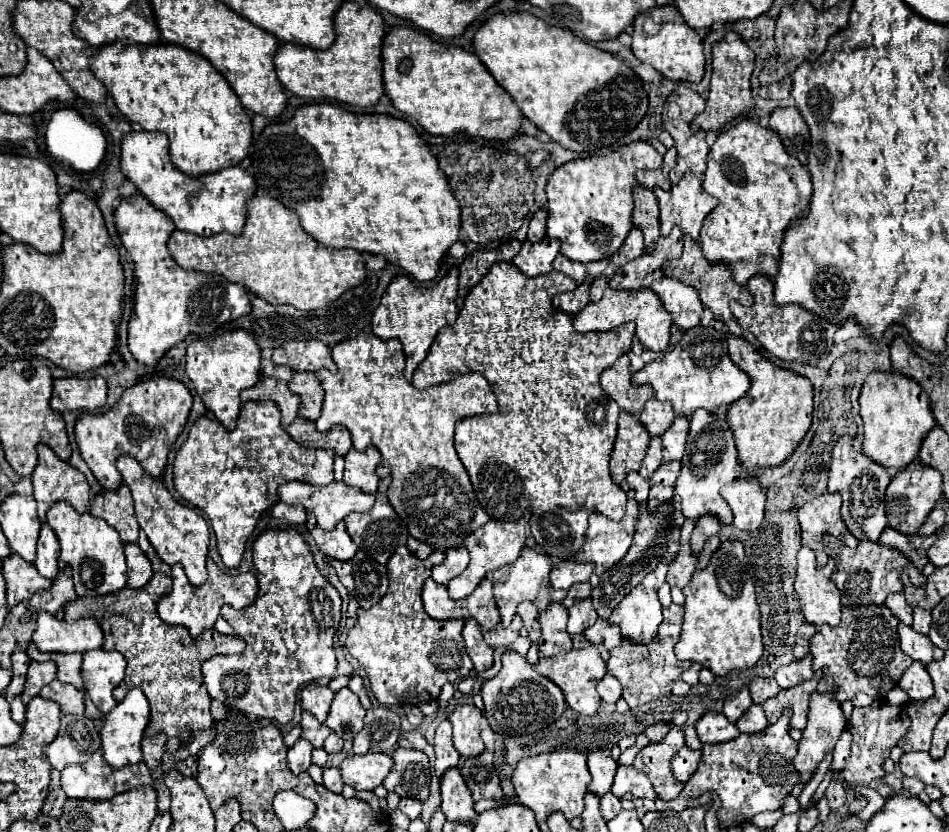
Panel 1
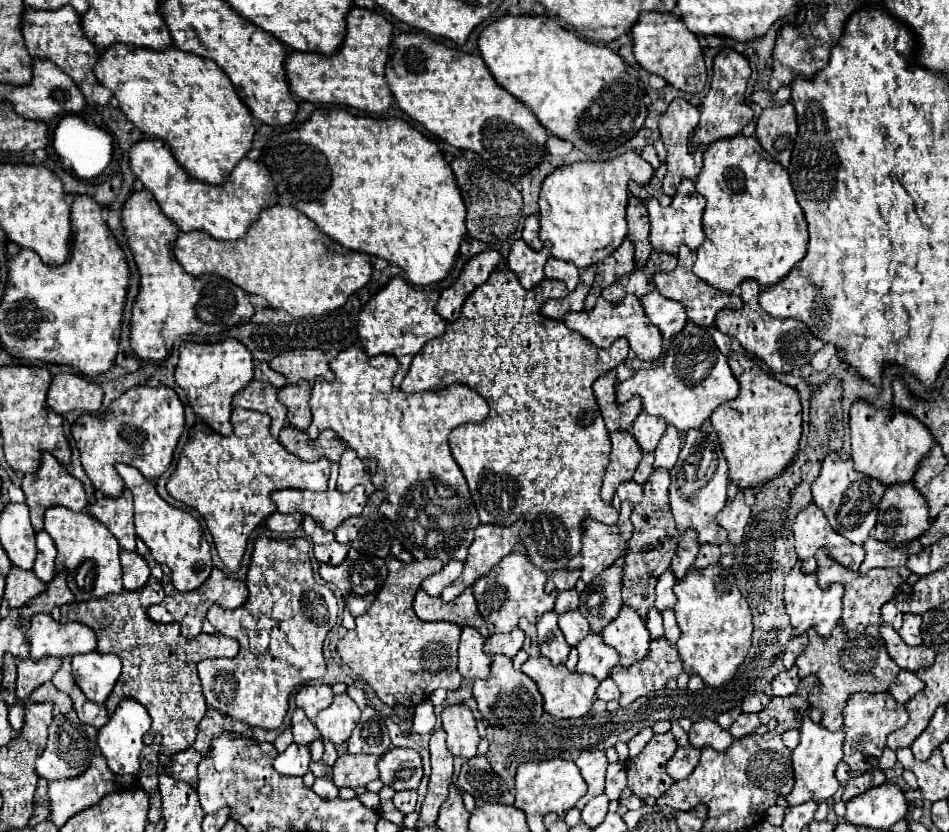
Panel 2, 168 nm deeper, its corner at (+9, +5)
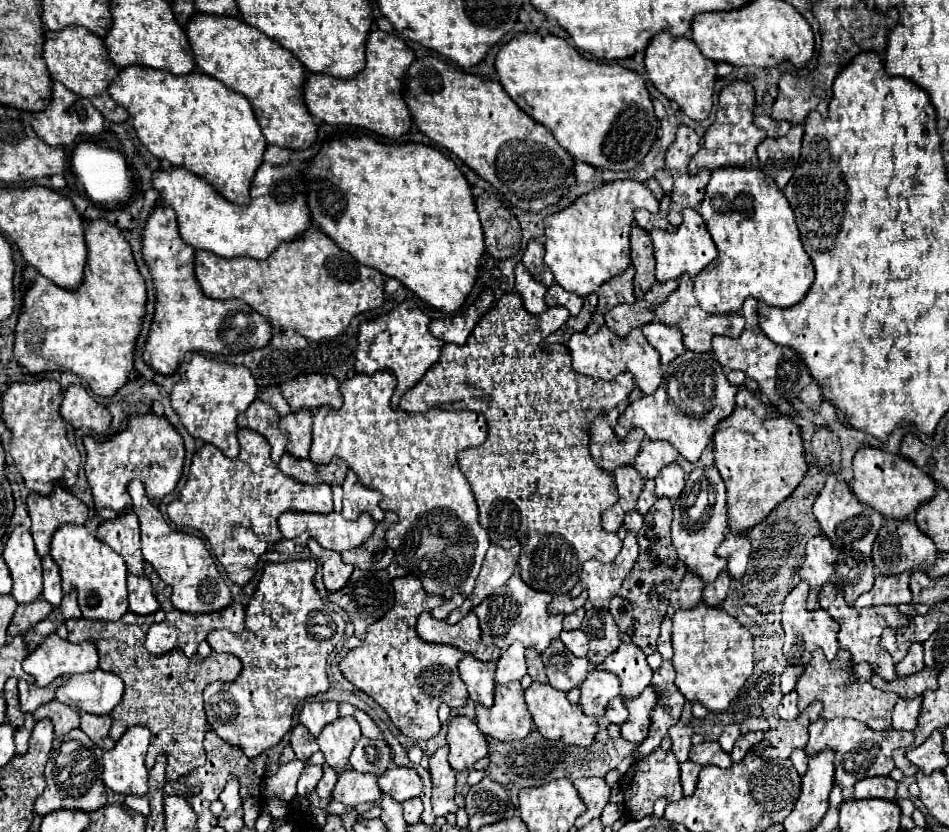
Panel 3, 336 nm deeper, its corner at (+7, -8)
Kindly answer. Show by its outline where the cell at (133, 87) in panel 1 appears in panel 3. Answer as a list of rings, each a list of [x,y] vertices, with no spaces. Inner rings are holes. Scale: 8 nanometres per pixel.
[[[142,65],[122,69],[114,79],[114,83],[110,85],[108,93],[118,105],[126,107],[138,133],[138,139],[156,159],[168,161],[174,167],[184,167],[194,175],[206,179],[214,189],[220,189],[218,193],[224,199],[236,205],[248,205],[250,183],[254,179],[256,169],[262,165],[262,155],[268,143],[244,95],[228,89],[224,83],[204,73],[194,71],[190,75],[172,75],[168,71],[148,69]]]

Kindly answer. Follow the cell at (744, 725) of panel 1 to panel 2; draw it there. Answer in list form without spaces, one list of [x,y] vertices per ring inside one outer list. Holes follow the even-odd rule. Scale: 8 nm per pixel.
[[[740,714],[730,726],[730,734],[732,738],[742,738],[746,734],[752,734],[758,726],[760,726],[760,718],[756,714]]]

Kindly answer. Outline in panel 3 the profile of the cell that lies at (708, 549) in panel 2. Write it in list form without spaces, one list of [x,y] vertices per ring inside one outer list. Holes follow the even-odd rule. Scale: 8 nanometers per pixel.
[[[722,571],[712,585],[704,587],[704,603],[710,607],[720,607],[722,601],[726,599],[728,587],[730,587],[730,577],[726,571]]]

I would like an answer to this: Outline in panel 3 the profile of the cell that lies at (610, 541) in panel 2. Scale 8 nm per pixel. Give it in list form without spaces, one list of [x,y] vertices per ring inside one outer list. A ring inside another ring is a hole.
[[[628,533],[622,551],[618,553],[614,563],[604,565],[604,563],[596,563],[596,559],[584,563],[580,575],[580,587],[588,591],[588,599],[596,609],[608,609],[610,599],[622,587],[622,581],[632,571],[636,559],[638,559],[636,535]]]

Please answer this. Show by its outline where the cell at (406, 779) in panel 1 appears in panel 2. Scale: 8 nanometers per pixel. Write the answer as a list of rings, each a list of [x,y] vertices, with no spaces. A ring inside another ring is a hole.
[[[392,748],[378,760],[380,780],[394,790],[418,790],[422,780],[422,760],[416,750]]]

